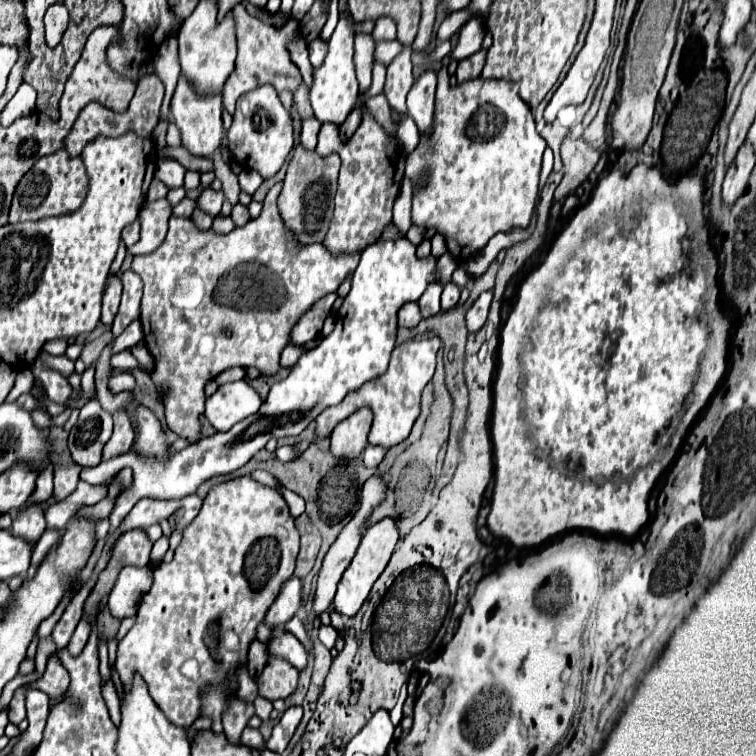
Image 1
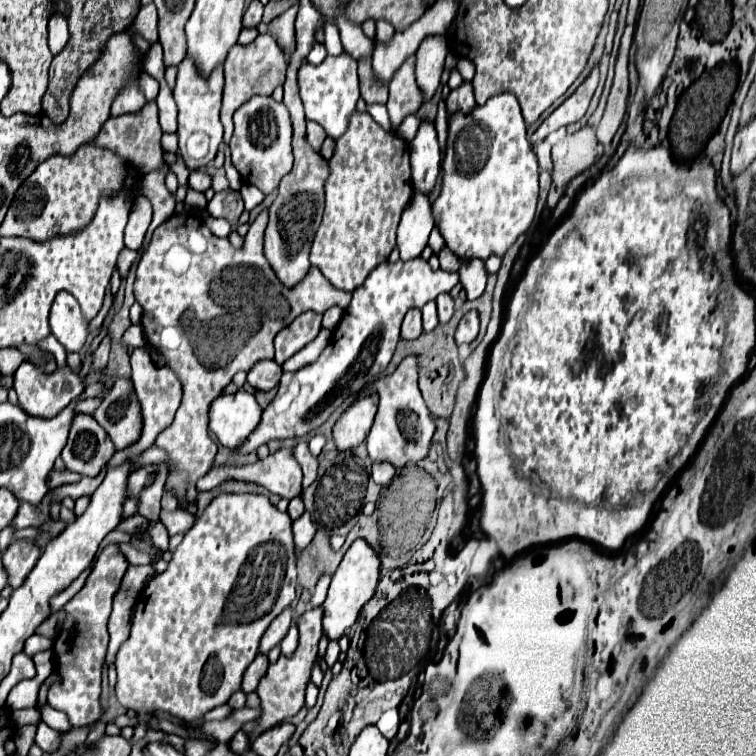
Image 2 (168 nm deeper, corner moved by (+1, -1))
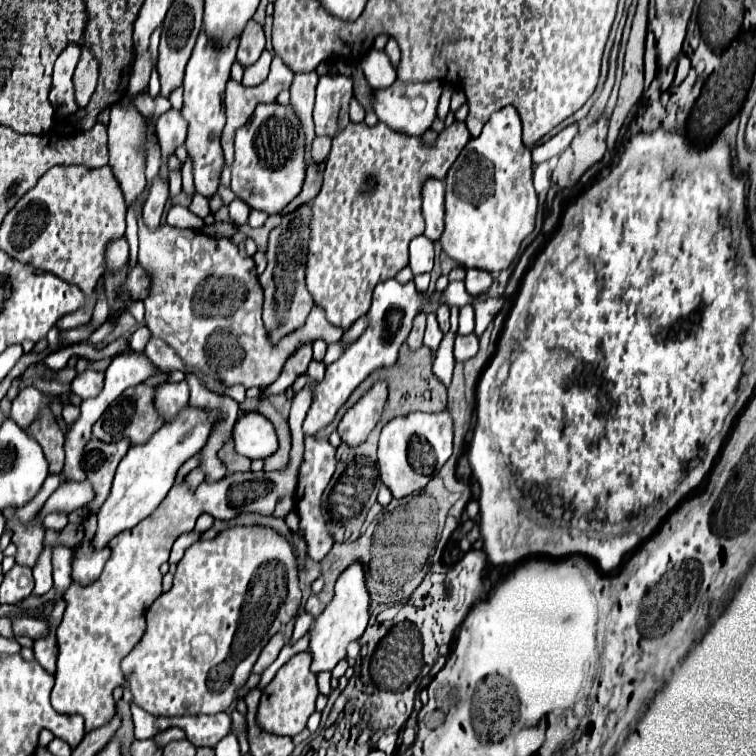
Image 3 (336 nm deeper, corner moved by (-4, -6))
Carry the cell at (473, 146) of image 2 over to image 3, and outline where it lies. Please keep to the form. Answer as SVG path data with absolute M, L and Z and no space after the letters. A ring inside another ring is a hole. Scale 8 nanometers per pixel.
M507 106L489 118L479 138L469 140L453 162L445 186L445 232L441 246L449 258L465 270L477 268L497 274L505 270L525 236L535 228L537 194L533 190L531 150L521 142L521 120ZM485 178L493 178L495 190L485 200Z

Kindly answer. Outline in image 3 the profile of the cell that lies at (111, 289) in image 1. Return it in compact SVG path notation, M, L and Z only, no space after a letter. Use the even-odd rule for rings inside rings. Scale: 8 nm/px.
M85 370L71 382L71 392L77 394L81 400L95 398L103 386L103 372Z

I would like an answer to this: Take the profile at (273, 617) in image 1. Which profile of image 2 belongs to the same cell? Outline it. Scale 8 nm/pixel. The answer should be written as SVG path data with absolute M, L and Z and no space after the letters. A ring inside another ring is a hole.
M286 607L272 623L270 627L266 629L262 641L260 641L260 653L268 653L272 647L276 647L288 633L290 629L290 623L292 623L292 609Z

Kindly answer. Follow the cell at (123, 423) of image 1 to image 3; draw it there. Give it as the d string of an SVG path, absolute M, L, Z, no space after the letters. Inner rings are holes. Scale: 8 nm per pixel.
M151 384L131 386L97 420L97 424L93 426L93 436L101 442L119 442L121 438L129 438L133 444L147 442L151 438L151 434L165 424L163 416L153 406L153 400L155 400L155 386L151 386ZM139 406L141 406L141 416L139 416Z

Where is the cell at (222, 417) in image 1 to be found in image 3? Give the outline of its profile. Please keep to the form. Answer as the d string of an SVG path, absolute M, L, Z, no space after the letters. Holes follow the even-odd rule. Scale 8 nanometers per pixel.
M259 412L241 414L233 428L235 450L251 460L265 460L279 448L273 424Z

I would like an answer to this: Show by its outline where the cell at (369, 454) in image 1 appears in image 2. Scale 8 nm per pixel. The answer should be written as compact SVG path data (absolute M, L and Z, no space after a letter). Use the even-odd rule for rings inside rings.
M376 461L374 465L372 465L372 479L378 483L378 485L386 485L392 477L394 477L394 473L396 473L396 469L390 465L390 463L386 463L386 461Z

